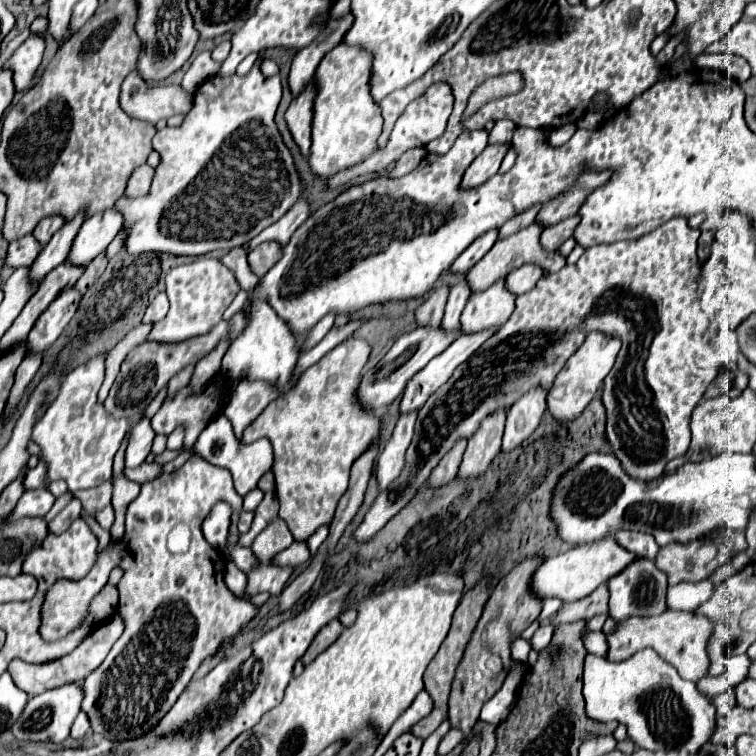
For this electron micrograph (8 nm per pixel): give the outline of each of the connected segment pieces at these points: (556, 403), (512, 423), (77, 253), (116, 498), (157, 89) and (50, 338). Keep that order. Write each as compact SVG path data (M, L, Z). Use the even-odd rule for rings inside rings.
M590 332L586 336L584 344L568 358L564 368L558 372L552 388L548 390L548 410L554 414L554 418L558 418L558 420L578 418L578 414L594 398L602 380L612 370L620 346L622 346L622 342L618 342L618 338L614 338L610 334L604 334L604 332Z
M536 386L522 394L514 406L508 410L506 430L502 438L502 450L514 450L520 446L540 424L542 414L546 412L546 390Z
M114 206L86 218L70 250L70 258L66 258L66 262L74 262L76 266L86 266L94 256L98 256L108 248L108 244L120 232L122 224L124 216Z
M128 432L114 458L114 476L112 476L112 508L114 508L114 524L110 528L110 536L118 540L124 534L124 516L126 516L126 504L138 496L140 484L130 482L124 476L124 456L128 444Z
M130 72L122 84L120 106L130 118L156 124L174 114L190 112L192 98L194 94L182 86L150 86L138 78L138 72Z
M74 288L64 290L46 308L46 312L40 314L40 318L36 320L34 328L28 334L30 350L46 350L46 348L50 348L50 344L62 334L62 330L68 326L68 322L76 314L80 298L82 298L82 294L78 290L74 290Z

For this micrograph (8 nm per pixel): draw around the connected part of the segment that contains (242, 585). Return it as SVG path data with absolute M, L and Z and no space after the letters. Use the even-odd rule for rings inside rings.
M230 562L225 567L224 582L229 590L236 595L242 595L246 591L247 578L245 573Z

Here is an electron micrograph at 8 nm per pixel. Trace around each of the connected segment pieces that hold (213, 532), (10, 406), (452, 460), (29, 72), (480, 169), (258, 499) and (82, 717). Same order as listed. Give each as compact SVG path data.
M218 502L210 514L204 520L204 538L216 548L220 550L222 544L226 542L228 536L228 526L230 526L230 516L232 516L232 508L228 502Z
M30 352L30 354L26 354L26 358L22 360L22 364L18 366L16 382L14 382L14 386L12 386L12 392L10 392L6 410L4 410L4 420L12 414L12 410L16 408L16 404L20 402L20 398L22 398L22 394L24 394L24 388L32 382L34 374L38 372L40 362L42 362L42 356L44 356L44 352Z
M462 438L462 440L458 440L454 446L452 446L452 450L440 460L440 464L434 468L434 472L430 474L430 484L432 486L442 486L442 484L446 484L446 482L450 482L456 474L458 474L458 466L460 466L460 462L462 462L462 454L464 454L464 450L466 450L466 440Z
M30 36L22 46L14 50L14 54L4 62L4 70L12 72L12 80L18 92L22 92L34 78L36 68L42 62L44 52L44 38L42 36Z
M488 144L482 150L482 154L464 172L462 188L474 188L478 184L484 184L488 178L492 178L498 172L500 162L504 160L508 148L510 144Z
M254 490L254 494L248 494L248 496L244 498L244 506L242 506L242 510L246 510L246 512L254 512L254 510L258 508L258 504L262 502L263 498L263 491Z
M78 714L76 716L76 720L74 720L74 724L72 724L72 732L70 732L70 736L74 738L74 740L80 740L84 734L86 734L86 730L90 728L90 722L88 722L88 718L86 718L86 714Z

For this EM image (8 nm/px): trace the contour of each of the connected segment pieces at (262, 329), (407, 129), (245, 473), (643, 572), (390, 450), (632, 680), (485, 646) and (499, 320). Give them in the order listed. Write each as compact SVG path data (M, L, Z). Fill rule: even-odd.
M250 298L248 316L244 330L232 340L228 352L222 358L222 372L230 378L238 378L242 372L248 372L250 380L268 380L280 386L290 388L290 378L298 360L298 352L294 350L296 338L292 336L288 324L272 310L272 306L264 300Z
M438 82L434 86L430 86L420 98L416 98L414 102L410 102L406 106L406 110L402 112L402 118L396 120L396 126L388 138L388 144L384 148L376 148L376 152L372 156L368 156L366 160L362 160L358 166L352 166L352 168L346 168L342 172L338 172L336 176L332 176L328 180L328 186L330 190L334 190L336 186L342 186L342 184L348 184L352 182L354 178L358 176L366 176L366 174L374 174L374 172L382 172L386 170L386 166L390 162L396 162L406 150L410 148L418 148L418 146L426 146L430 140L438 138L440 134L444 134L446 130L446 122L448 122L448 116L452 112L452 94L450 94L450 86L446 86L444 82Z
M218 416L214 422L210 422L210 426L200 434L192 452L206 458L208 462L212 462L220 468L228 468L234 476L234 488L242 498L248 492L252 492L254 488L258 488L260 476L272 468L272 466L268 466L268 456L272 456L270 442L266 442L266 438L262 438L254 444L240 444L232 432L232 424L224 416Z
M644 560L636 562L634 566L628 566L624 572L624 576L614 576L608 582L610 588L610 616L614 618L616 624L632 618L632 616L656 616L668 610L666 604L666 576L660 574L660 570L654 566L652 560Z
M418 412L400 414L396 428L392 432L390 442L384 446L384 450L376 458L376 470L378 470L378 484L380 490L386 490L386 486L392 482L392 478L398 478L404 462L404 454L410 446L412 434L414 434L414 422Z
M654 650L636 652L622 662L610 662L588 654L584 662L584 700L588 718L624 724L628 738L650 752L672 748L698 752L714 732L716 710L712 702Z
M542 556L536 558L524 558L518 566L514 566L514 570L510 570L510 574L506 574L496 588L492 590L490 600L484 606L484 614L472 634L472 640L464 652L464 658L456 670L456 678L452 682L452 692L450 692L450 700L448 700L448 714L450 714L450 726L462 730L464 734L470 734L474 724L478 722L480 710L484 706L484 702L488 702L504 684L506 672L494 674L494 670L490 670L488 660L490 656L500 656L502 664L508 666L510 664L510 644L514 638L518 638L518 634L528 628L534 620L538 620L540 610L542 610L542 598L536 596L530 590L532 584L532 576L538 570L538 566L544 562Z
M496 280L488 290L474 292L462 312L462 332L472 334L490 326L502 326L514 312L514 294L506 288L506 280Z

